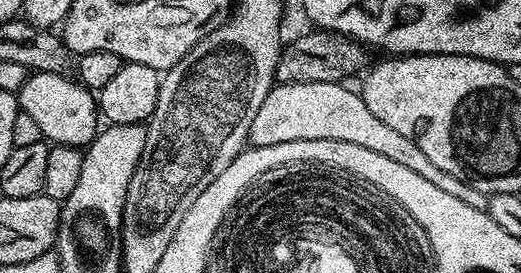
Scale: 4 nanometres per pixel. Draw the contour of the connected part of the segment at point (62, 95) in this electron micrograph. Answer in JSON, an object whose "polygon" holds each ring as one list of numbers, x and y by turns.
{"polygon":[[38,71,27,74,24,85,16,94,21,111,35,119,43,140,51,144,63,143,82,149,93,141,100,130,95,92,66,75]]}

